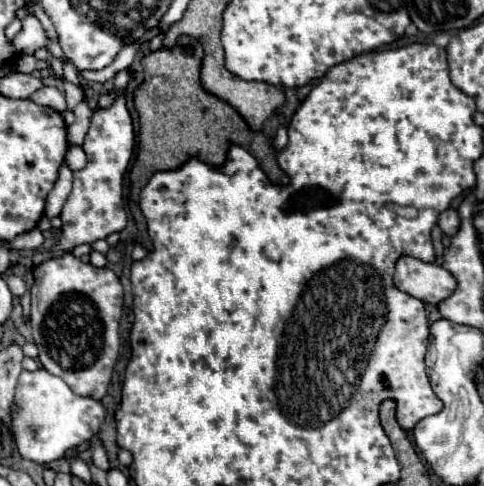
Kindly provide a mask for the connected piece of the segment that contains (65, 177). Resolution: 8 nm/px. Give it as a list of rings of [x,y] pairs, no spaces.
[[[64,161],[62,167],[60,167],[60,175],[58,175],[58,181],[54,185],[54,189],[50,191],[48,195],[48,201],[46,201],[46,217],[56,217],[62,209],[62,203],[66,201],[68,193],[72,189],[72,169],[68,167],[68,163]]]

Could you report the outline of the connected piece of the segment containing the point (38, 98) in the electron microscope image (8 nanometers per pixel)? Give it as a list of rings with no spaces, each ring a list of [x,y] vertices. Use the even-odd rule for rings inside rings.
[[[42,87],[40,91],[36,91],[32,97],[30,97],[36,105],[46,105],[46,107],[52,107],[52,109],[56,109],[56,111],[64,111],[66,109],[66,99],[64,99],[64,95],[58,91],[58,89],[54,89],[54,87]]]

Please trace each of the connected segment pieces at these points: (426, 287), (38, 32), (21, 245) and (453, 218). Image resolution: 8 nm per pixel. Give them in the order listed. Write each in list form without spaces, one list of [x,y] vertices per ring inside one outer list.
[[[400,257],[396,263],[394,285],[408,295],[438,305],[456,289],[456,279],[450,271],[436,263],[424,263],[414,257]]]
[[[26,15],[22,19],[22,31],[14,37],[14,47],[20,55],[32,55],[36,49],[46,45],[46,33],[42,23],[34,15]]]
[[[38,227],[32,231],[26,231],[24,235],[18,235],[16,239],[12,239],[8,243],[4,241],[4,245],[8,245],[10,249],[38,249],[42,243],[44,243],[44,235]]]
[[[446,209],[440,213],[440,219],[438,219],[438,225],[440,229],[446,233],[446,235],[454,235],[458,231],[458,213],[454,209]]]

